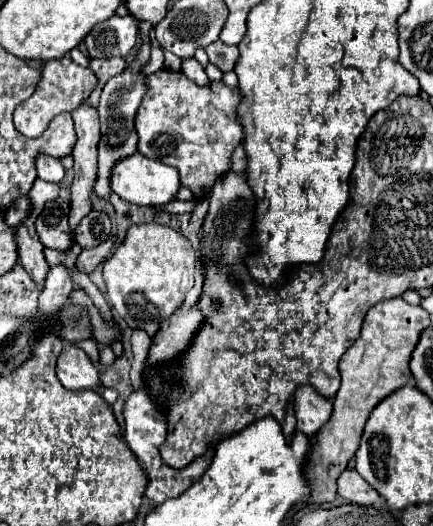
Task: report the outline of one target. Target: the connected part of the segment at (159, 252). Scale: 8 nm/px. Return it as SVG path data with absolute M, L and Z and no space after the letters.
M136 224L128 228L124 242L104 262L104 282L108 304L130 326L142 328L150 336L158 324L172 316L194 286L194 250L186 236L162 224Z

